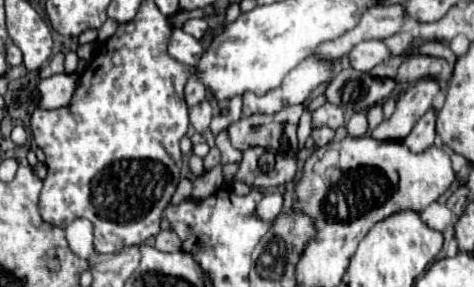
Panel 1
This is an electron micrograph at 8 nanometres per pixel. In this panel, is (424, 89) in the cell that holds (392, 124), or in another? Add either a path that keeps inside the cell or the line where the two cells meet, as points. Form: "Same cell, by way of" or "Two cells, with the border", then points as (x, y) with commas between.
Same cell, by way of (419, 95)

